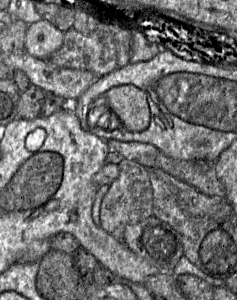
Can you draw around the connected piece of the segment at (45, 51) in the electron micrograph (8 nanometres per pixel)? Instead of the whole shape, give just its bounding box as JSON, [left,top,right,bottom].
[24,20,64,60]

